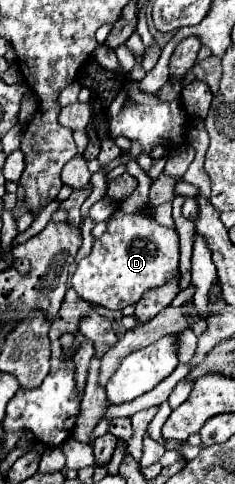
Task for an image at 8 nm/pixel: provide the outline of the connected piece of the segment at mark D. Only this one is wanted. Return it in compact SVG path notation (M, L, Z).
M117 209L113 213L111 223L109 223L107 231L103 233L101 241L97 239L97 243L93 243L91 255L77 265L77 271L71 277L71 287L85 301L91 301L95 305L103 305L109 309L123 309L131 303L137 303L147 289L167 283L177 271L179 271L179 237L177 237L177 231L159 225L155 219L149 217L147 211L129 215L129 213L123 213L121 209Z

